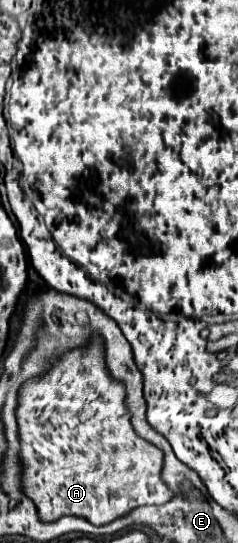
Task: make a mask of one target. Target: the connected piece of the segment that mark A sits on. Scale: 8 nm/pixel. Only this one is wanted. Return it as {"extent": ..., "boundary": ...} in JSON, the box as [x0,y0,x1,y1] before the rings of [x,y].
{"extent":[16,333,174,525],"boundary":[[[94,333],[88,345],[70,349],[38,377],[22,383],[16,407],[22,463],[22,493],[34,501],[40,521],[56,521],[64,515],[84,517],[92,525],[106,525],[142,505],[164,505],[174,493],[162,481],[162,451],[138,437],[130,423],[124,383],[110,377],[104,361],[104,339]]]}

